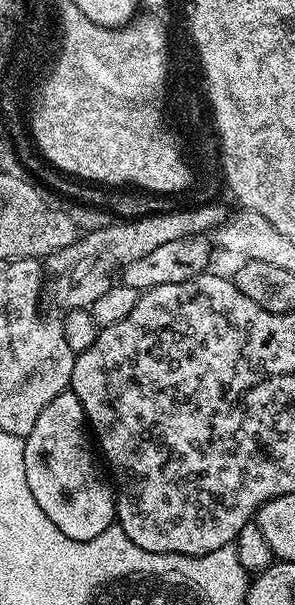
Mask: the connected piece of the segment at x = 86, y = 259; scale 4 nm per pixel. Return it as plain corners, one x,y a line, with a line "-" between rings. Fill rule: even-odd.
209,203
207,206
120,220
118,224
104,226
86,236
77,237
70,246
45,257
43,278
47,299
49,296
56,305
62,307
62,310
91,309
92,304
112,287
112,274
115,275
130,262
143,258
167,242
199,237
215,231
228,216
227,210
218,205
220,204

